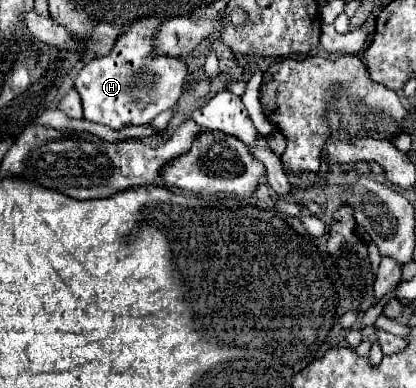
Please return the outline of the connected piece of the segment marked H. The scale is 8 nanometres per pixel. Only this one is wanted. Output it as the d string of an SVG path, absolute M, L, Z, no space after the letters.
M146 16L134 24L122 26L112 52L92 58L76 78L76 90L82 98L84 118L121 130L132 124L148 124L160 112L172 108L184 92L188 66L182 58L154 54L154 38L162 18Z

